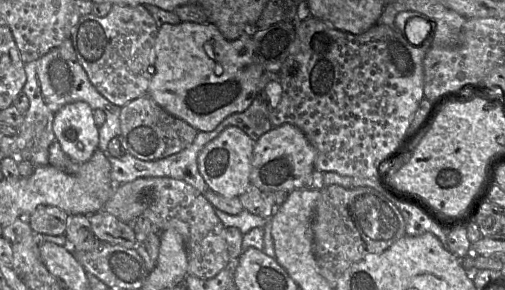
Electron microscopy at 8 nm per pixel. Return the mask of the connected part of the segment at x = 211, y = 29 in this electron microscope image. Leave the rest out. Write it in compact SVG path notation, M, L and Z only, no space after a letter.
M211 22L163 24L150 58L148 95L198 132L210 132L228 116L251 105L263 72L254 55L251 35L229 41Z

